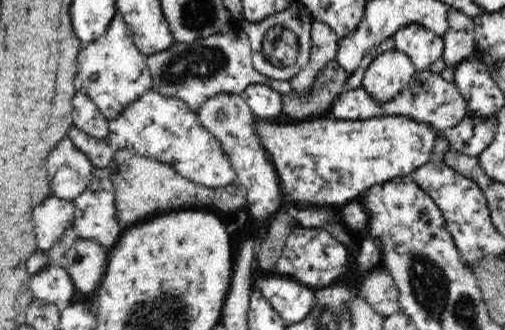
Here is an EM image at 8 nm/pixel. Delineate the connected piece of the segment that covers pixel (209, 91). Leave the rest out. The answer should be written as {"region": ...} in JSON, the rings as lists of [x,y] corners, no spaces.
{"region":[[[235,18],[231,19],[221,31],[207,38],[197,39],[189,44],[175,42],[167,50],[159,51],[154,55],[147,55],[146,63],[153,79],[152,89],[160,92],[163,96],[183,100],[194,111],[198,110],[199,106],[205,100],[209,100],[211,96],[223,93],[241,95],[241,92],[251,84],[267,85],[280,93],[287,93],[292,90],[289,81],[275,80],[255,70],[248,34],[243,30],[241,20]]]}

